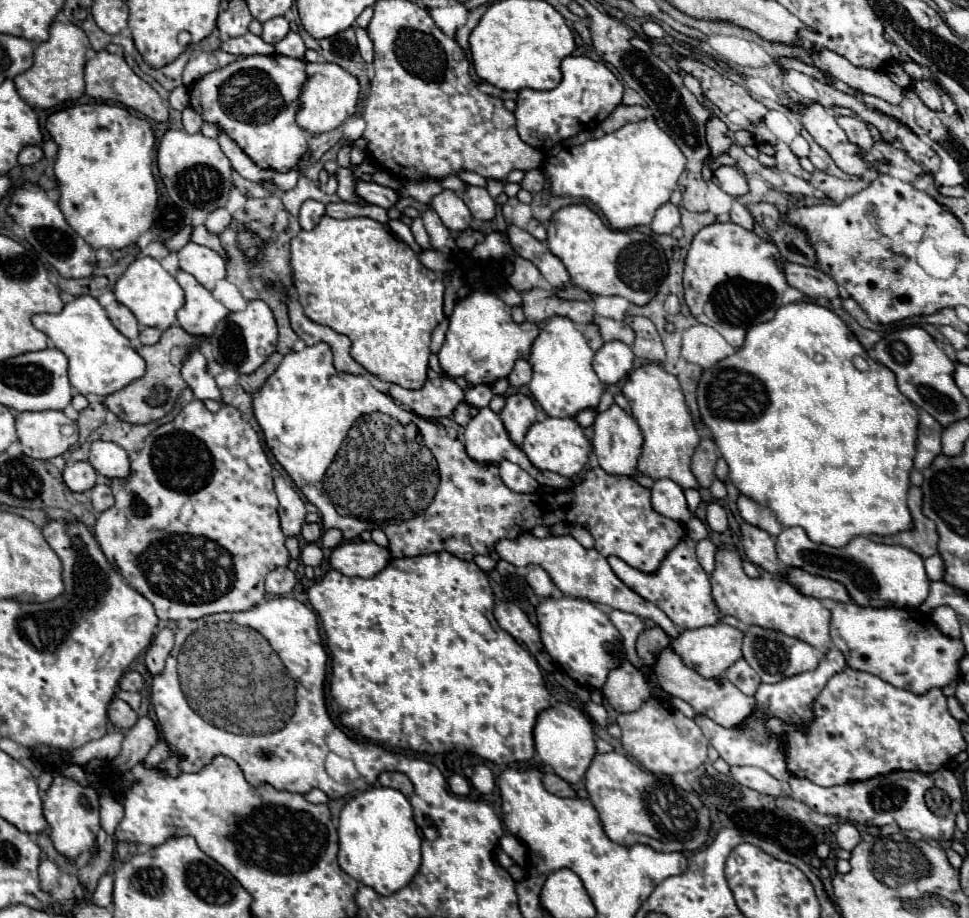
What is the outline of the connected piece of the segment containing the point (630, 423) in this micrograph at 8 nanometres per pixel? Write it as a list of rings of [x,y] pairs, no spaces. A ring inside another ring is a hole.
[[[613,404],[609,410],[597,414],[593,424],[593,452],[599,460],[599,466],[607,474],[615,476],[631,476],[637,470],[637,458],[641,454],[643,446],[643,434],[635,422],[633,416],[629,416],[625,410],[621,410],[617,404]]]

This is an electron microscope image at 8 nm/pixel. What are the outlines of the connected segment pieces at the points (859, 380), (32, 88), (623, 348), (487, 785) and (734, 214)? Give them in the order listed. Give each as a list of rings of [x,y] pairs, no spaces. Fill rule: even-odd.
[[[793,302],[793,304],[781,306],[775,312],[773,320],[751,326],[747,330],[745,342],[735,354],[721,360],[713,368],[701,372],[699,386],[697,386],[697,404],[699,404],[699,414],[703,424],[711,430],[711,436],[729,466],[731,482],[737,486],[737,490],[743,496],[751,498],[753,502],[761,506],[767,506],[783,528],[799,526],[817,544],[827,544],[833,548],[841,548],[843,544],[849,544],[855,536],[871,536],[871,534],[887,536],[887,534],[895,534],[895,532],[911,528],[911,514],[907,508],[907,490],[909,490],[909,472],[913,468],[913,456],[915,456],[915,432],[919,424],[919,412],[911,404],[911,400],[907,400],[899,392],[895,384],[895,374],[889,368],[883,368],[883,364],[867,356],[865,348],[859,344],[859,340],[855,340],[855,336],[849,332],[849,328],[843,324],[843,320],[835,312],[823,306],[817,306],[813,302]],[[855,354],[867,360],[869,364],[867,372],[859,372],[853,366]]]
[[[53,22],[51,24],[51,36],[47,42],[41,42],[35,48],[35,56],[33,56],[33,66],[19,74],[15,78],[15,88],[19,92],[19,96],[31,106],[31,108],[41,108],[41,110],[51,110],[67,100],[77,100],[83,90],[85,90],[85,82],[83,82],[83,68],[87,62],[87,36],[81,28],[75,28],[75,24],[61,24],[61,22]]]
[[[605,342],[603,348],[595,352],[593,370],[603,384],[617,384],[633,368],[633,350],[623,342]]]
[[[475,766],[475,772],[471,776],[471,786],[475,790],[479,790],[481,794],[489,794],[493,790],[493,786],[495,786],[491,770],[487,766]]]
[[[735,200],[735,204],[733,204],[733,208],[731,208],[731,222],[743,226],[745,230],[753,230],[753,220],[751,220],[749,212],[747,212],[747,210],[741,206],[741,202],[737,202],[737,200]]]

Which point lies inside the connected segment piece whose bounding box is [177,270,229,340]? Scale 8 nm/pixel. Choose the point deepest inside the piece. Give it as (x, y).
(199, 316)

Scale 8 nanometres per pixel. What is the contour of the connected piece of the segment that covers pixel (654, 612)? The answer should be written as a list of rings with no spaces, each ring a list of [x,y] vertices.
[[[525,532],[521,536],[517,536],[515,540],[501,540],[497,544],[497,554],[501,560],[507,560],[513,566],[527,566],[527,564],[539,564],[541,568],[547,570],[547,574],[551,576],[553,584],[565,594],[565,596],[575,596],[575,598],[585,598],[591,602],[599,602],[599,604],[607,604],[615,610],[623,610],[623,612],[631,612],[637,614],[641,618],[649,618],[653,620],[671,640],[675,640],[679,636],[677,626],[667,618],[667,614],[663,610],[659,610],[655,604],[647,602],[645,598],[641,598],[639,594],[635,594],[629,586],[625,586],[615,572],[611,570],[609,562],[605,556],[601,556],[597,550],[587,550],[583,548],[573,536],[547,536],[547,538],[535,538],[533,534]]]

